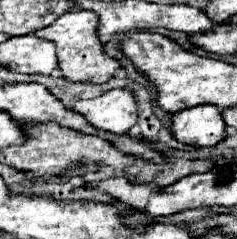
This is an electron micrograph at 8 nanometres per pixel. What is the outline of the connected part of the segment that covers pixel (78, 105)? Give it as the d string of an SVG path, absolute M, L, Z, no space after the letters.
M109 90L93 100L79 100L71 106L93 128L111 134L125 134L137 124L137 102L129 90Z

